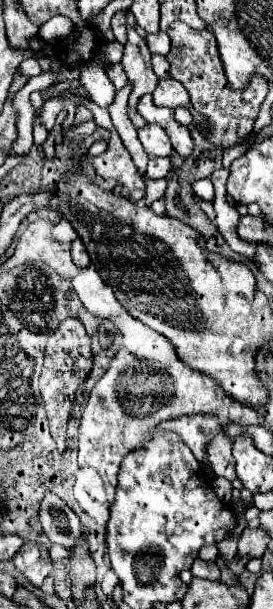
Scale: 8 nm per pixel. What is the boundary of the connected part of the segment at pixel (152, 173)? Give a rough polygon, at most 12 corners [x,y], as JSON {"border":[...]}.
{"border":[[152,158],[148,178],[168,178],[170,158]]}

